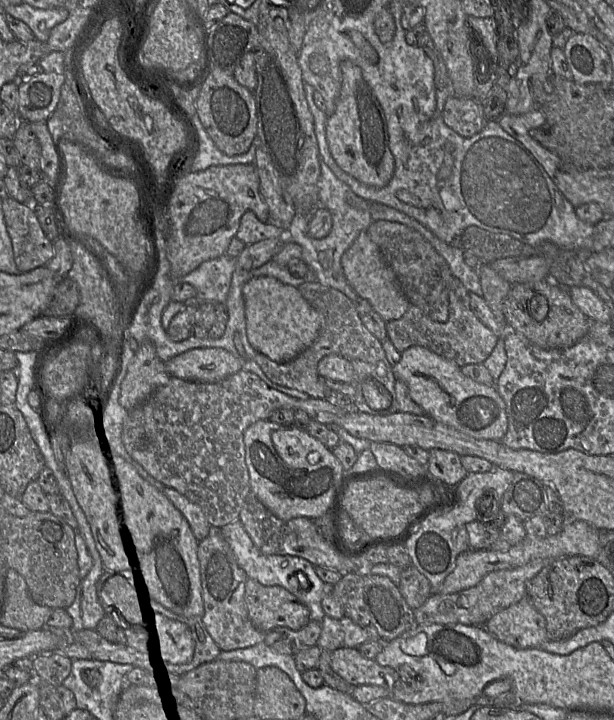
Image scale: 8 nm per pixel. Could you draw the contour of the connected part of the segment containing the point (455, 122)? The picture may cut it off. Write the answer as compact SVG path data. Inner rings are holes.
M449 97L442 117L447 126L465 138L481 132L487 122L481 103L473 97Z

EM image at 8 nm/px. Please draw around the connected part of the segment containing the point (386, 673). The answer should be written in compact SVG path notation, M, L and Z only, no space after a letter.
M338 648L330 654L332 669L353 686L377 685L388 690L393 690L397 680L401 680L398 672L391 667L381 666L375 659L364 657L357 648Z

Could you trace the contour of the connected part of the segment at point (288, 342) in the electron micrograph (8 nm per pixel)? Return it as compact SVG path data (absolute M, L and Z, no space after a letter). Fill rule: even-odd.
M254 277L243 286L246 332L251 346L278 363L286 363L310 347L318 338L320 314L304 299L297 287L274 277Z

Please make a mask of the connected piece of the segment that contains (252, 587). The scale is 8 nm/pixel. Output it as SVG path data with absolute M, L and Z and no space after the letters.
M248 579L245 604L253 625L261 632L286 628L299 631L311 621L309 608L281 586L264 586Z

